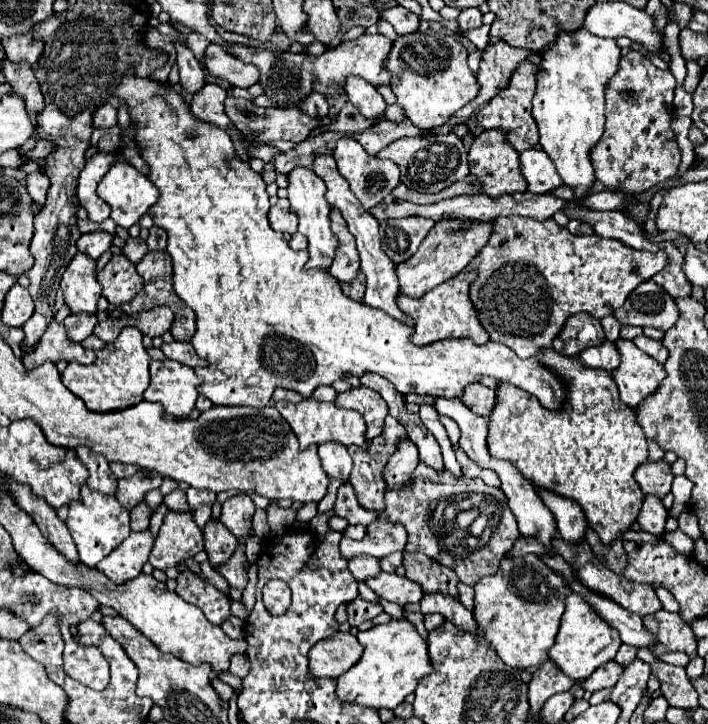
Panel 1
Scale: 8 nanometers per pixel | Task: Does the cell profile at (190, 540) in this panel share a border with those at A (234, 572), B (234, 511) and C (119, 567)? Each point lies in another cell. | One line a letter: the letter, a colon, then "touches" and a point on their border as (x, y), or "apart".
A: apart
B: apart
C: touches (151, 549)

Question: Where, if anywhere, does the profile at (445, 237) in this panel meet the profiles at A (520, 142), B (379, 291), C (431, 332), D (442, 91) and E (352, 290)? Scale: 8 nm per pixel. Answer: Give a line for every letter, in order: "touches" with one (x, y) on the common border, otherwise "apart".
A: apart
B: touches (397, 278)
C: touches (432, 288)
D: apart
E: apart

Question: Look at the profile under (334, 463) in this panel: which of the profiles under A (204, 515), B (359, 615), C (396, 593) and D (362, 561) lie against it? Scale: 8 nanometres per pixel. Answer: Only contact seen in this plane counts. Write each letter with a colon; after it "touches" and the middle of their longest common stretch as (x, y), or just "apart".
A: apart
B: apart
C: apart
D: apart

